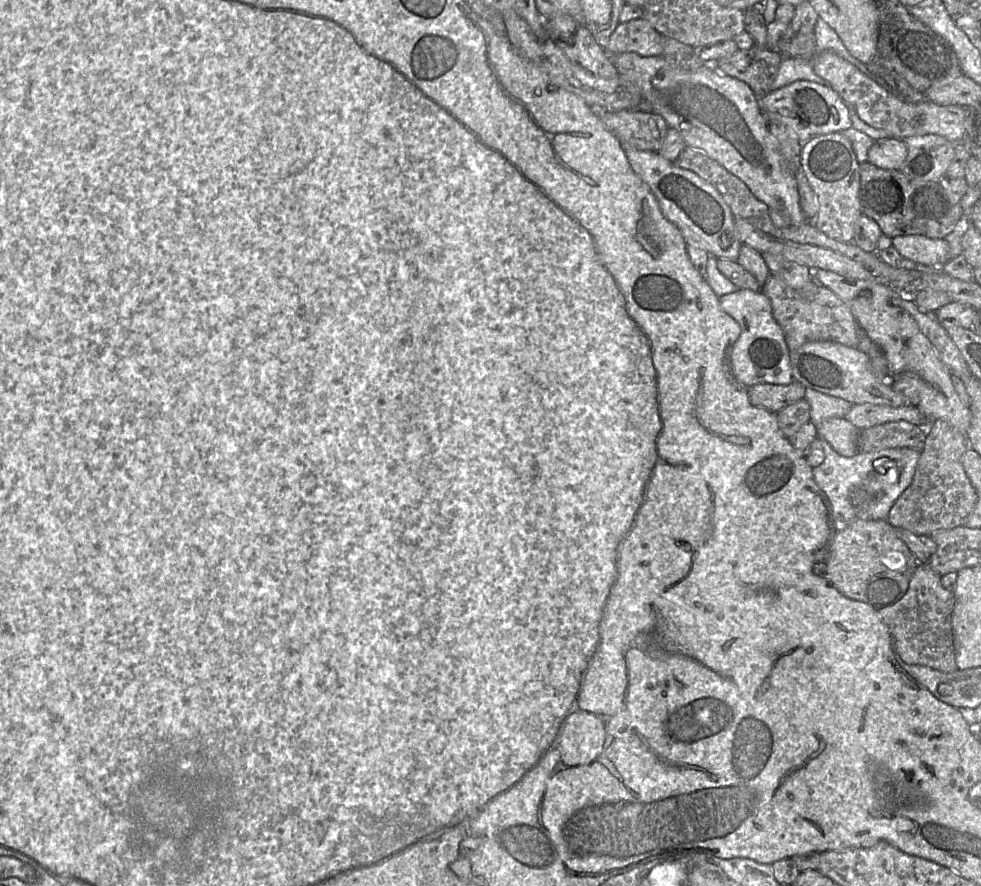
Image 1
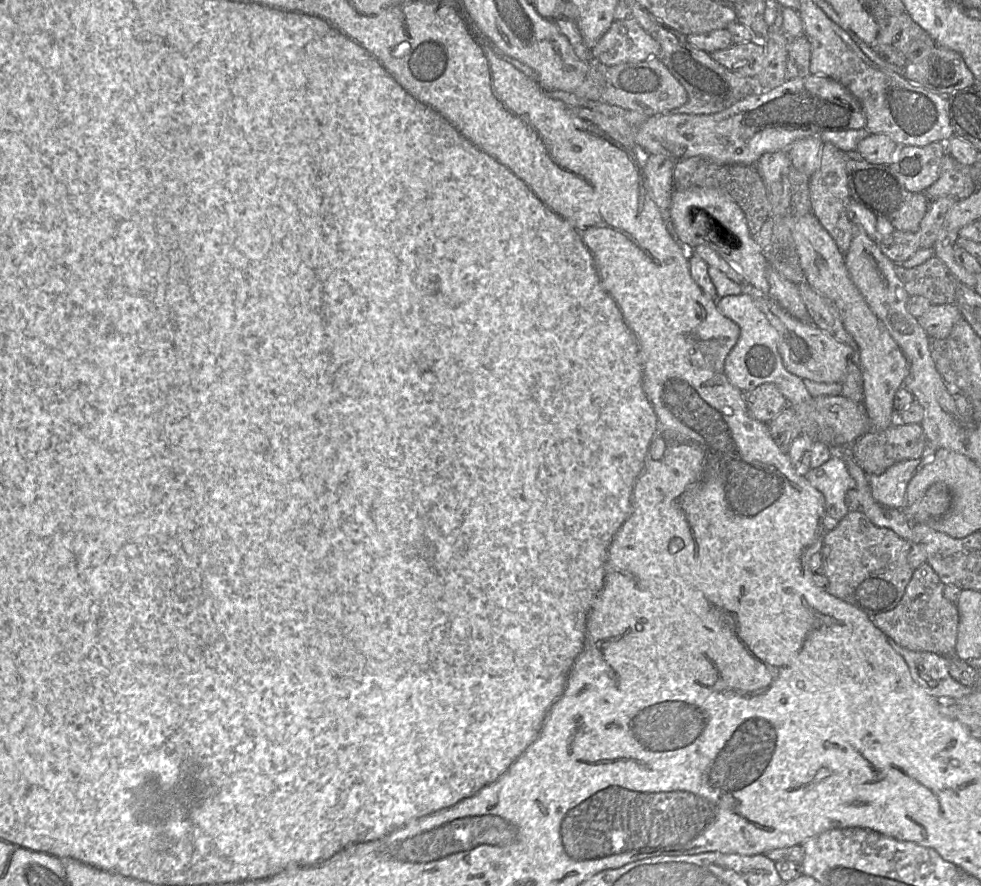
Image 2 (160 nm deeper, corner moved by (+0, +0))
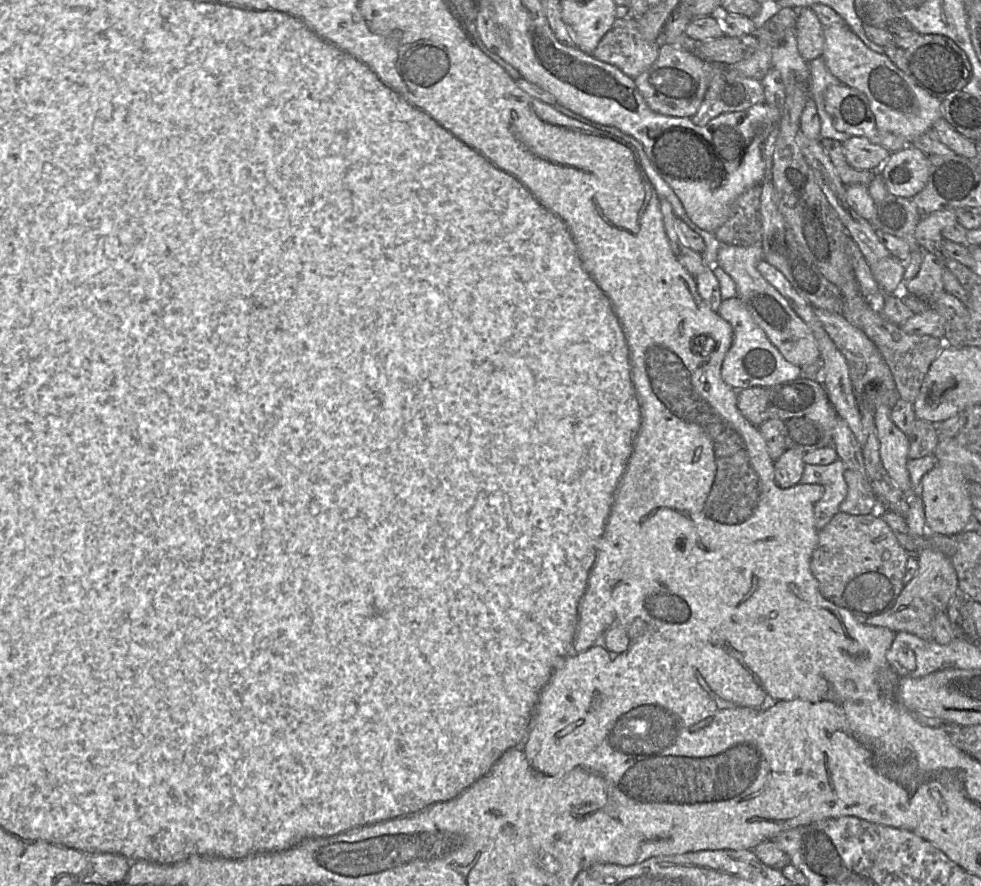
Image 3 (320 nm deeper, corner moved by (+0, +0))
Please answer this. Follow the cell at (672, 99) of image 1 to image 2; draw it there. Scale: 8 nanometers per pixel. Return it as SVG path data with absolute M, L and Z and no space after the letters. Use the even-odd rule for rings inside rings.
M809 213L797 220L793 220L791 231L801 268L806 276L806 282L835 305L846 331L852 336L856 343L860 353L860 368L863 378L863 404L872 430L883 431L894 422L894 396L896 391L904 385L905 379L909 374L909 362L883 322L874 314L861 292L853 283L845 265L844 254L839 250L832 237L821 225L817 217L813 213Z

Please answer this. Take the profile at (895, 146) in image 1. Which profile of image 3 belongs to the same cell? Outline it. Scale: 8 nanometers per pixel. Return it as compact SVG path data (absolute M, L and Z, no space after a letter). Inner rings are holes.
M853 136L842 143L846 161L859 170L879 171L891 154L865 137Z

